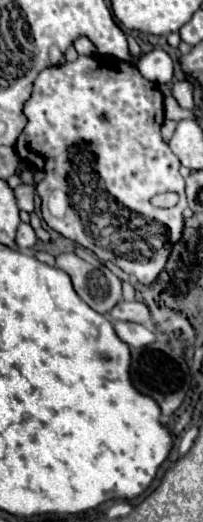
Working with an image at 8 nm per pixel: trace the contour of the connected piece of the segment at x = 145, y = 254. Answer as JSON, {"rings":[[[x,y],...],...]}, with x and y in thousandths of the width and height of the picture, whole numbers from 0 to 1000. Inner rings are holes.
{"rings":[[[384,107],[374,119],[325,119],[315,126],[197,138],[158,188],[118,203],[118,218],[138,238],[79,272],[79,291],[108,307],[227,333],[177,364],[197,375],[236,375],[236,387],[207,391],[236,433],[453,479],[502,502],[562,502],[621,525],[670,529],[680,540],[759,540],[798,521],[857,464],[897,452],[897,402],[916,398],[906,341],[877,330],[887,307],[788,261],[808,184],[778,172],[778,161],[719,153],[640,119],[562,119],[522,107]],[[798,368],[867,368],[887,379],[877,391],[847,398],[759,398],[739,375]]]}

